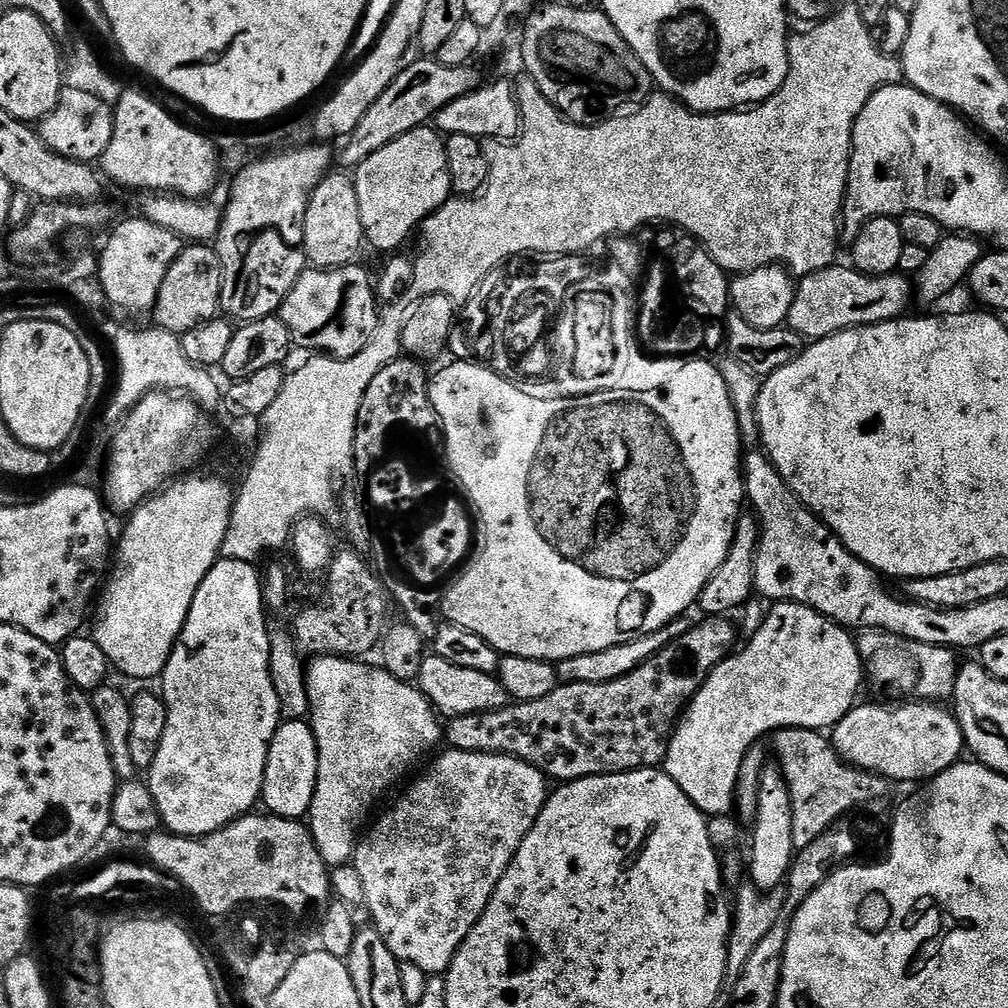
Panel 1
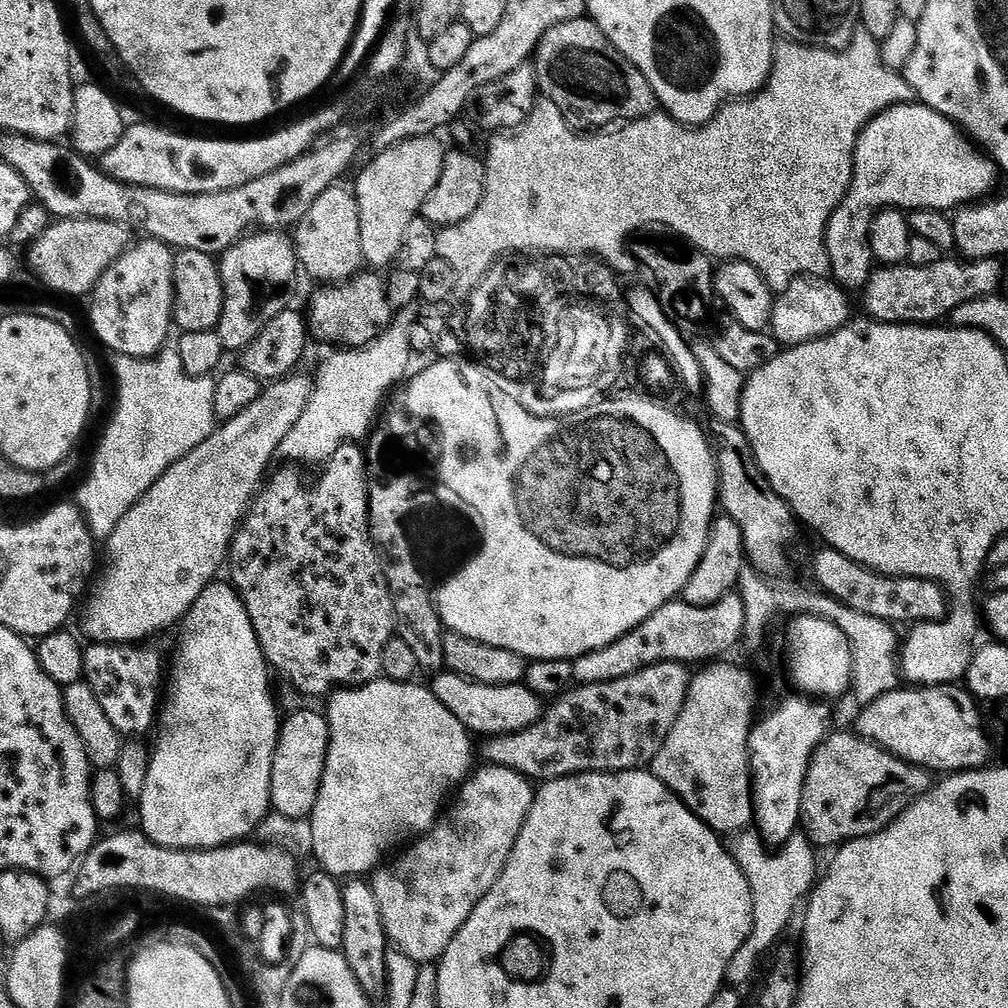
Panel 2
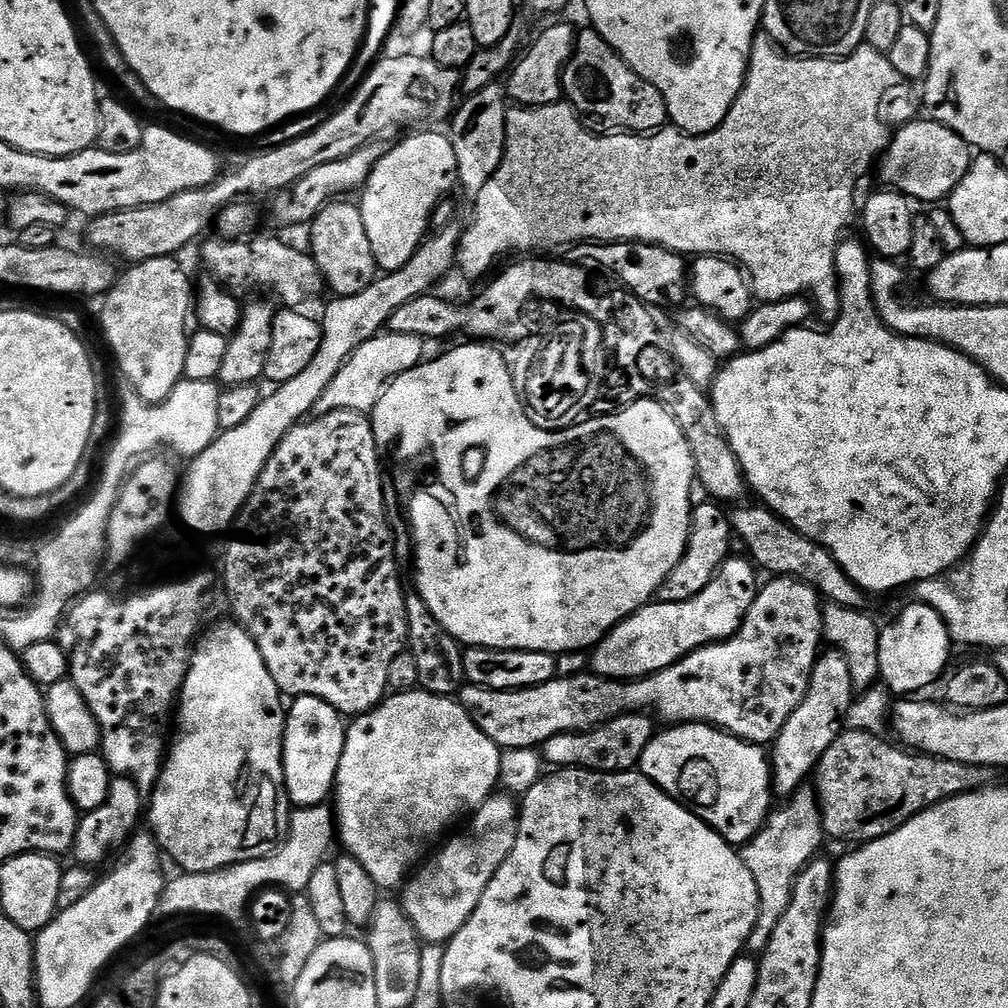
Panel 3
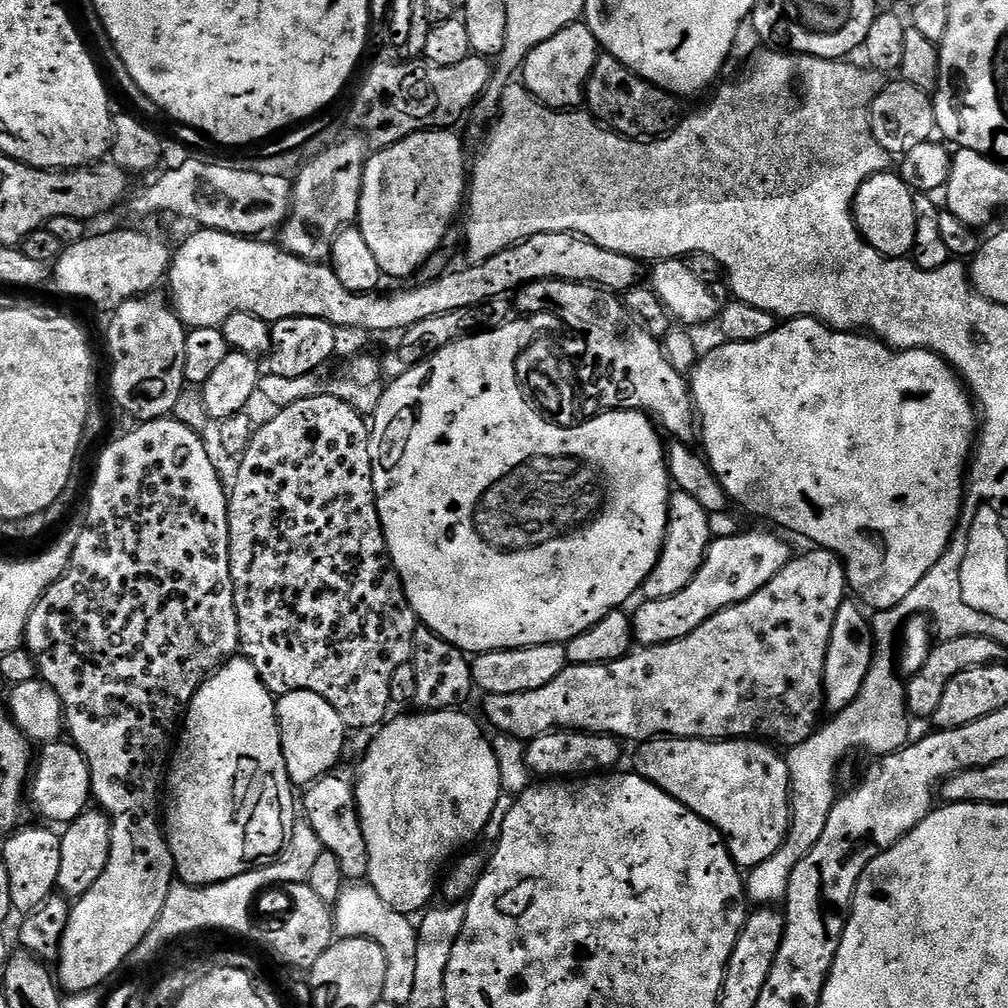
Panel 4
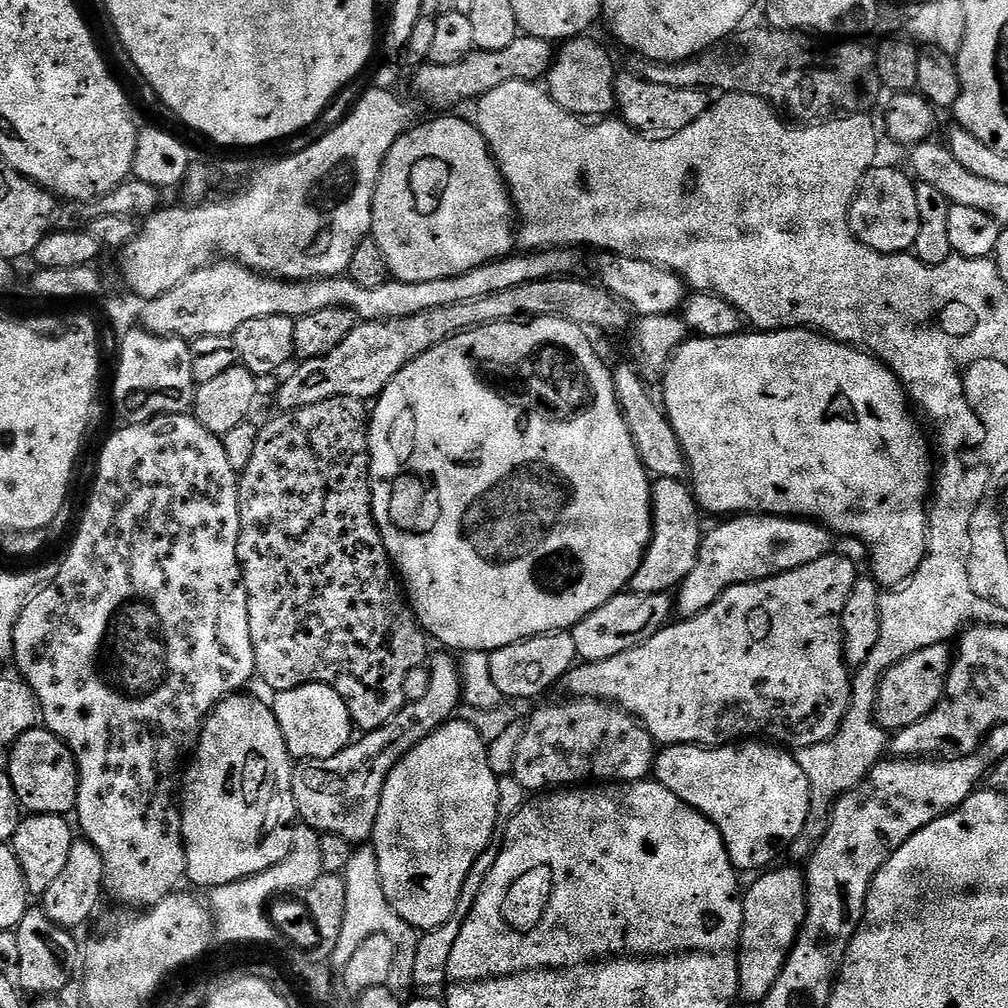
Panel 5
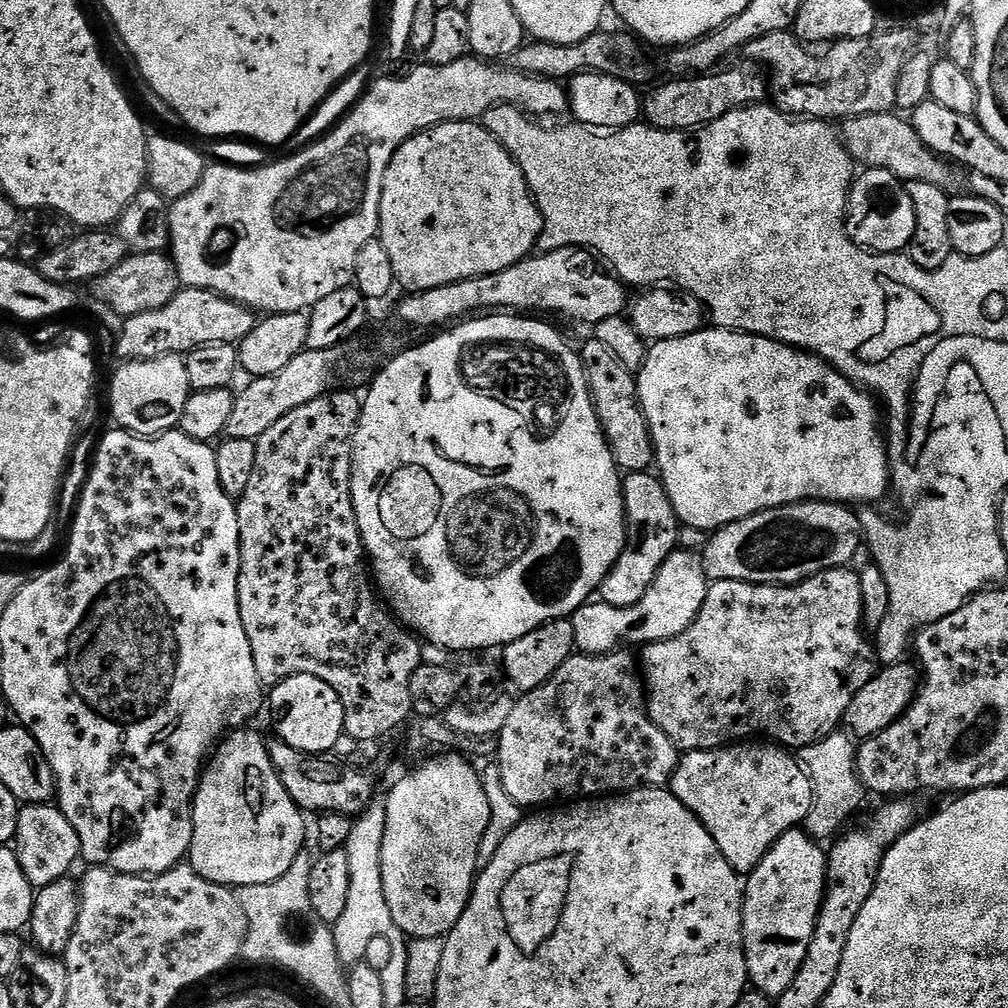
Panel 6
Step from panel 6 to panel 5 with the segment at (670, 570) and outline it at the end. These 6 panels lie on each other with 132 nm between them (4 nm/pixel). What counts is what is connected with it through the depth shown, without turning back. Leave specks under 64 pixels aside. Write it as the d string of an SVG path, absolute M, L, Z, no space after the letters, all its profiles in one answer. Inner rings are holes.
M631 590L619 592L614 598L610 598L610 602L606 602L606 606L598 606L594 614L586 614L586 618L582 618L582 622L578 622L575 628L571 629L577 657L581 661L593 664L606 658L614 658L614 654L634 650L634 646L658 634L673 616L674 600L669 593L643 596Z

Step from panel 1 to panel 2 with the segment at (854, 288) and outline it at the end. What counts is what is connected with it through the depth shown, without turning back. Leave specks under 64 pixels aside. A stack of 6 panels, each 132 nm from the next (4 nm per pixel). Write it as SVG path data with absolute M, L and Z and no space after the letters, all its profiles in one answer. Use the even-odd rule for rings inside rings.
M945 258L934 262L934 266L914 266L910 263L889 264L880 266L869 275L868 284L862 290L864 308L871 319L880 324L919 324L932 326L943 318L951 317L958 306L966 302L974 302L983 296L997 295L1001 290L1000 283L1004 280L1004 268L999 259L995 260L966 260L963 258ZM796 277L790 282L790 286L786 286L786 290L772 301L772 316L768 322L770 335L784 348L793 348L834 334L838 329L846 327L854 316L847 294L849 295L831 278Z

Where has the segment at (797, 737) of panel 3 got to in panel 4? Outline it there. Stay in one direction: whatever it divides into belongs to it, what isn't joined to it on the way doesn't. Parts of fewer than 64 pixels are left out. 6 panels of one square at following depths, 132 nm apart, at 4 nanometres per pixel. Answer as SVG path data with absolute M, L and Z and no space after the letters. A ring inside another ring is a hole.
M845 602L836 611L834 630L830 630L830 646L826 650L824 667L824 708L832 714L846 710L846 706L858 698L858 690L862 690L862 682L866 682L866 670L870 670L872 625L863 611L865 609L859 603Z

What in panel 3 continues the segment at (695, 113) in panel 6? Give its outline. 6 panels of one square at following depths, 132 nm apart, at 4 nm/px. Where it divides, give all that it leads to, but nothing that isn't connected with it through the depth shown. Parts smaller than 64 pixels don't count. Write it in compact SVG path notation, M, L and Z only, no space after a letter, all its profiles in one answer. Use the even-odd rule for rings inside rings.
M588 26L586 30L577 31L576 48L572 51L572 57L568 65L564 67L564 96L567 103L576 109L577 113L585 117L597 116L608 124L613 124L613 129L627 130L632 134L651 134L663 129L669 123L668 107L661 94L646 78L639 76L631 66L613 50L608 43L601 38L596 29Z

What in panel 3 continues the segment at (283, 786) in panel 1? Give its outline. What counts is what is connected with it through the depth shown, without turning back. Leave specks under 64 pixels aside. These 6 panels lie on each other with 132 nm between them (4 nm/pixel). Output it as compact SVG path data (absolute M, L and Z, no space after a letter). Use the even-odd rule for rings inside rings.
M297 696L291 701L284 718L284 789L297 809L318 806L333 795L345 731L345 717L322 698Z

